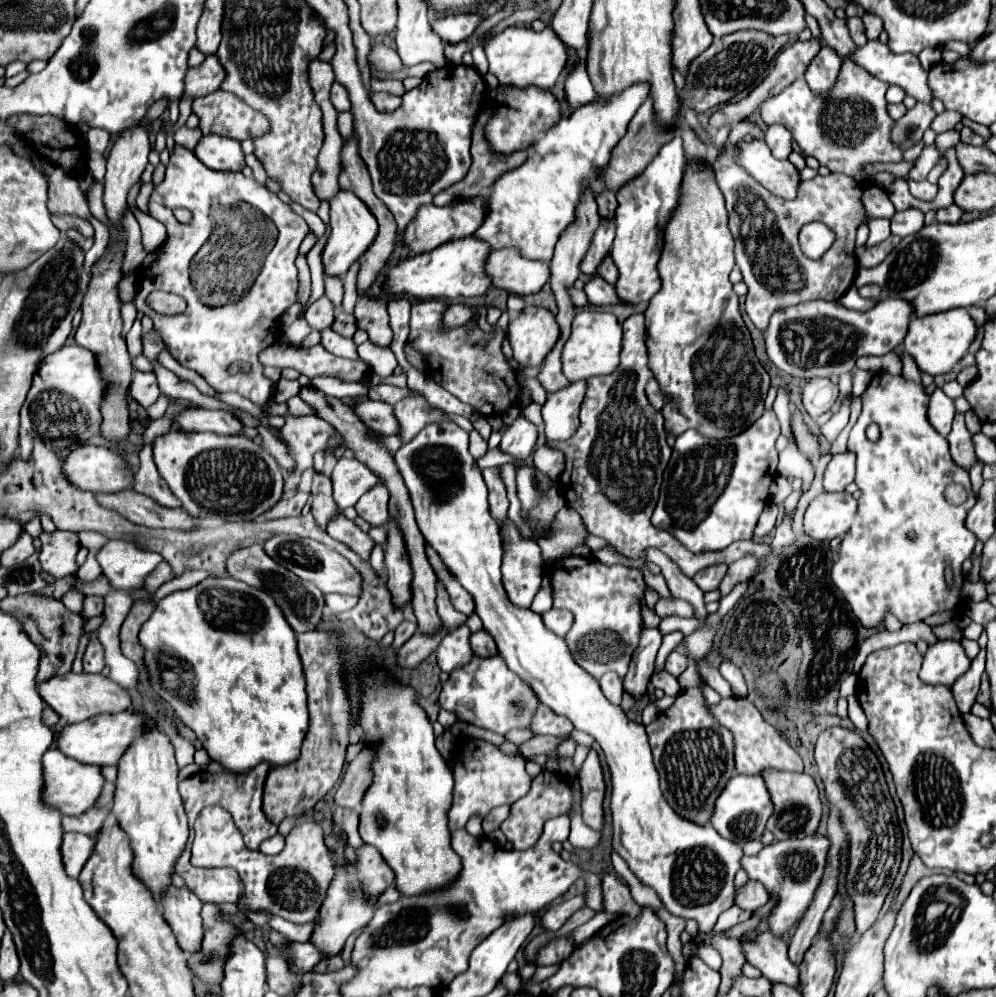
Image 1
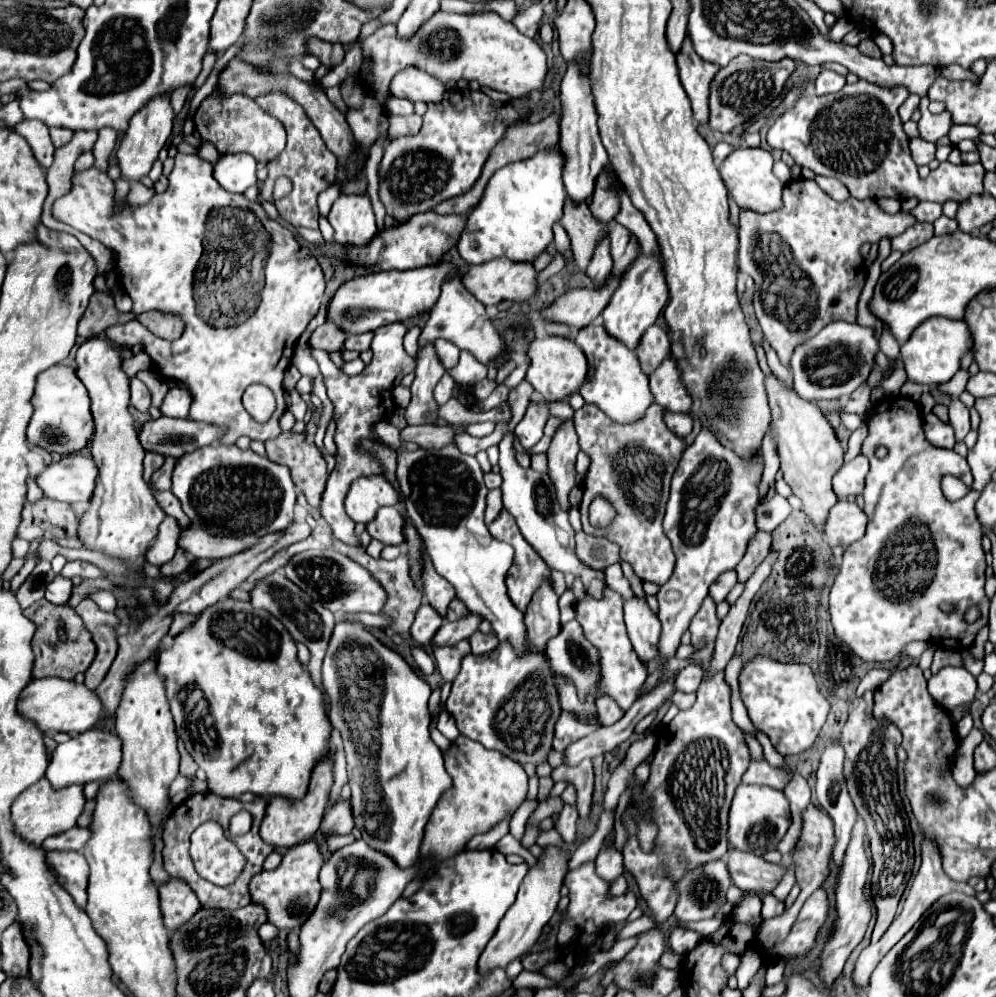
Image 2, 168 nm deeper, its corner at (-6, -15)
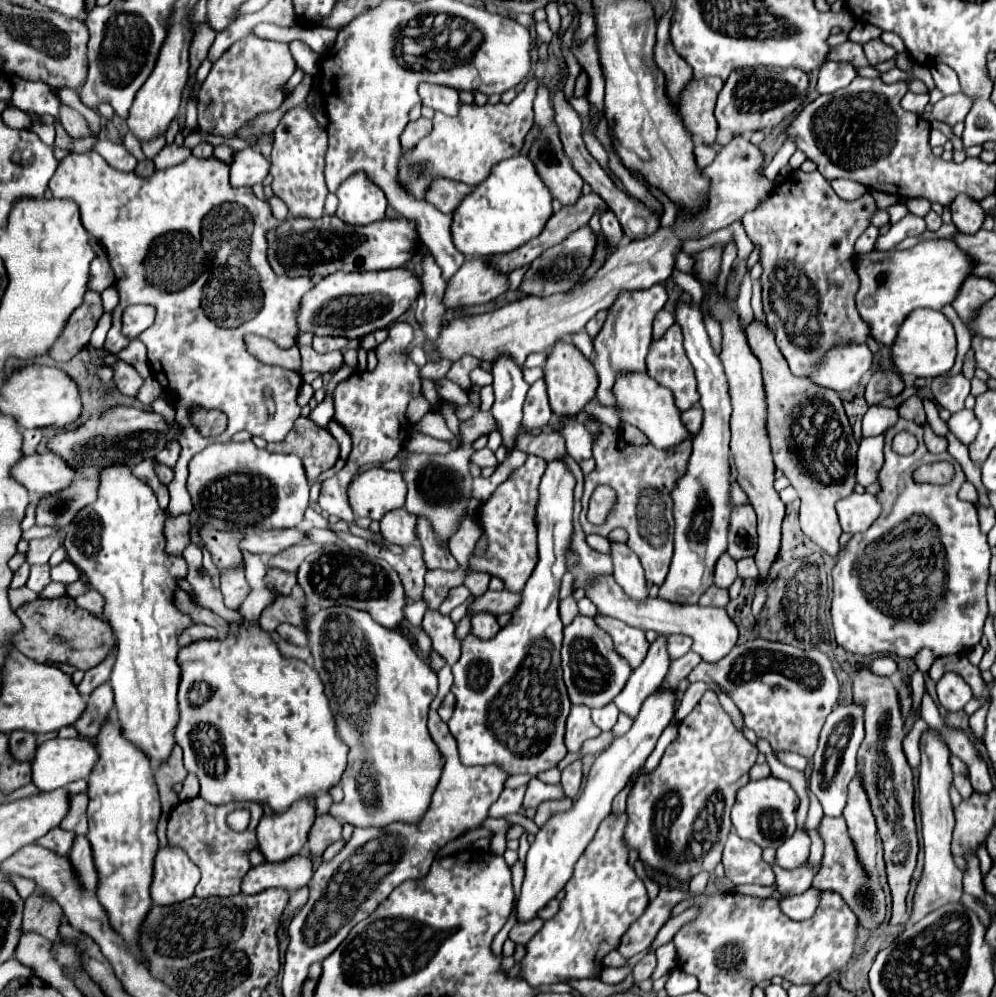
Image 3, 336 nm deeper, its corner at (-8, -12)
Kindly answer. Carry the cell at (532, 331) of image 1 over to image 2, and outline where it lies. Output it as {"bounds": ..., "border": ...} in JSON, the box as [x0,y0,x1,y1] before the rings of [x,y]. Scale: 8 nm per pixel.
{"bounds":[526,336,586,400],"border":[[[546,336],[546,338],[534,338],[528,348],[530,366],[526,372],[526,380],[532,384],[536,392],[542,394],[544,400],[564,400],[572,392],[576,392],[584,378],[586,378],[586,356],[584,352],[570,340],[562,336]]]}

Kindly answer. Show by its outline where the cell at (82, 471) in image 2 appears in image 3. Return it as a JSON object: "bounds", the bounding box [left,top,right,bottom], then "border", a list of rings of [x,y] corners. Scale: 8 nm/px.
{"bounds":[10,451,74,495],"border":[[[50,451],[24,455],[10,469],[10,475],[36,495],[58,493],[74,481],[74,471],[68,469],[68,465]]]}

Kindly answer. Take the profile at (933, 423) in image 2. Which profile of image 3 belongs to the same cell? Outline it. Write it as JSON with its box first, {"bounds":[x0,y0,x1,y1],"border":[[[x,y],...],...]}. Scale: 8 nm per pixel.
{"bounds":[924,425,948,455],"border":[[[928,425],[924,427],[924,441],[926,441],[926,447],[928,447],[930,453],[938,455],[938,453],[944,453],[948,449],[948,441],[942,439],[942,437],[938,437],[938,435],[934,435]]]}

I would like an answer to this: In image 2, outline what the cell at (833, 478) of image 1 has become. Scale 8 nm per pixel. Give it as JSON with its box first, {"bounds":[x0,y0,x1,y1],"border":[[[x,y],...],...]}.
{"bounds":[832,456,868,500],"border":[[[856,456],[852,462],[844,464],[832,480],[838,500],[846,500],[848,496],[862,494],[866,472],[868,472],[868,460],[864,456]]]}

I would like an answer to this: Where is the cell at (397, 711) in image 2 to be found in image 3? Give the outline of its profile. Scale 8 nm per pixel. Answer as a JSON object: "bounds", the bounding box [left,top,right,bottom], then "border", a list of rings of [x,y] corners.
{"bounds":[306,605,442,827],"border":[[[346,605],[310,613],[306,621],[306,635],[314,669],[324,683],[324,693],[336,719],[338,735],[350,747],[348,769],[340,781],[344,799],[342,803],[332,805],[328,813],[338,821],[352,823],[354,827],[384,827],[392,821],[420,821],[442,773],[442,757],[426,729],[428,707],[438,691],[436,673],[416,655],[402,633],[378,625],[370,613],[348,609]]]}

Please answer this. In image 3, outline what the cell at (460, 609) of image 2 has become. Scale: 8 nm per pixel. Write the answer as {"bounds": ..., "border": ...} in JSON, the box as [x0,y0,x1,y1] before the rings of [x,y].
{"bounds":[440,585,470,615],"border":[[[458,585],[456,589],[450,589],[448,591],[448,597],[442,601],[442,605],[440,605],[440,613],[442,615],[448,615],[454,607],[458,607],[460,603],[464,603],[464,601],[468,601],[470,599],[470,593],[468,593],[468,589],[464,587],[464,585]]]}

